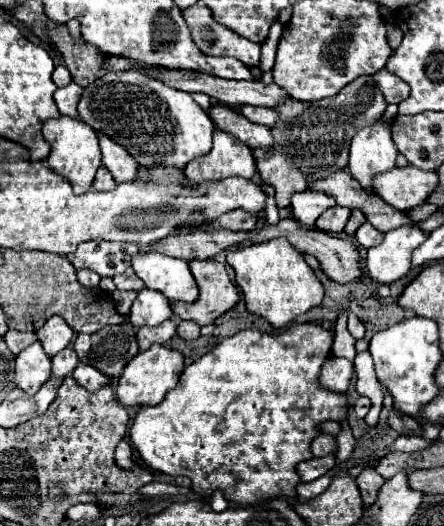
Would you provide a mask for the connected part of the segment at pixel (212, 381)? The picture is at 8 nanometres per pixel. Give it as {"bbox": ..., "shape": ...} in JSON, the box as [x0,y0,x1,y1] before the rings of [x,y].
{"bbox":[128,324,348,506],"shape":[[[292,324],[280,336],[240,330],[186,366],[178,386],[168,390],[158,406],[140,408],[128,430],[130,442],[150,468],[170,476],[188,476],[194,482],[194,492],[200,496],[212,496],[220,490],[228,502],[238,506],[278,496],[296,496],[296,486],[302,482],[296,466],[312,458],[310,444],[320,434],[320,424],[348,418],[348,396],[320,384],[320,370],[324,360],[330,358],[332,340],[332,332],[318,324]]]}

